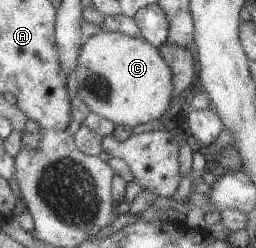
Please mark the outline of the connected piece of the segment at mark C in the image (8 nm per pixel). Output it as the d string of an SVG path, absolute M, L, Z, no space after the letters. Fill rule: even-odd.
M100 30L95 35L83 39L76 62L77 95L85 106L95 114L110 120L115 126L145 124L157 120L169 108L174 96L172 72L159 54L158 47L149 44L143 37L132 37L117 31Z

